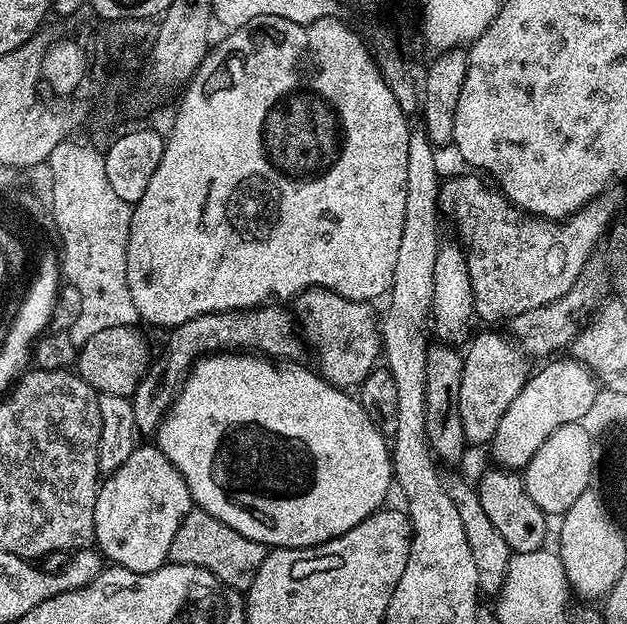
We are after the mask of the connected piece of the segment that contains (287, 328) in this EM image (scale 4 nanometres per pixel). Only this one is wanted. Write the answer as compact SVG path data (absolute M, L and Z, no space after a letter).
M278 303L260 305L256 309L233 309L223 313L196 315L188 323L180 323L169 330L166 350L153 358L149 371L140 379L133 395L136 427L139 434L157 434L158 425L166 418L166 412L178 396L186 374L199 357L227 351L249 351L271 359L301 358L304 341L296 328L296 318L289 308Z

